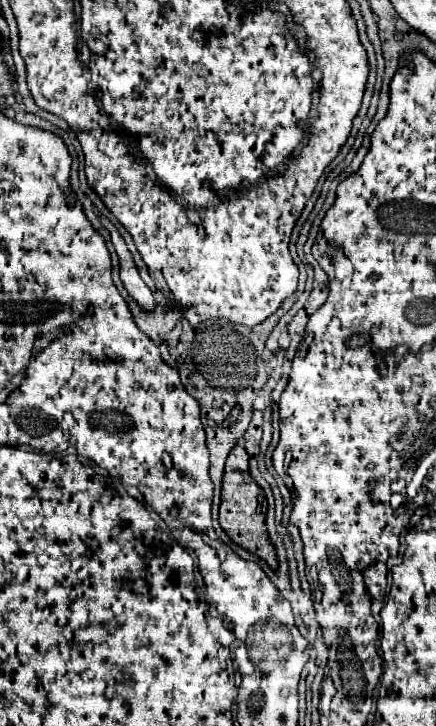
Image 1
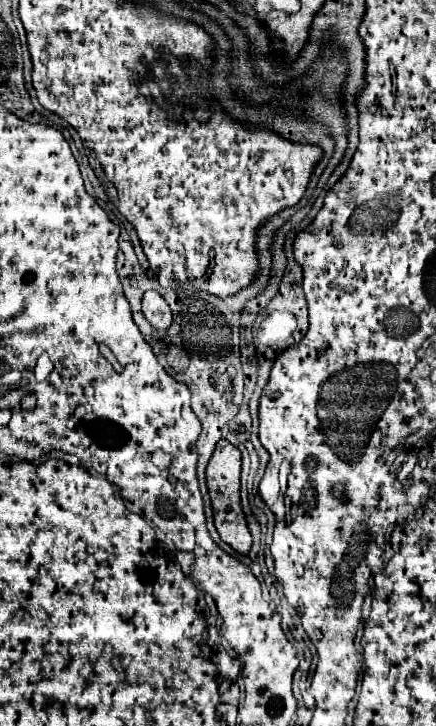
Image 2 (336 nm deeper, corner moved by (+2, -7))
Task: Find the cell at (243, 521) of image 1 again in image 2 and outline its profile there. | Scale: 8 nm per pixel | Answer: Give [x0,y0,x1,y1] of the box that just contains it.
[207,440,251,554]

